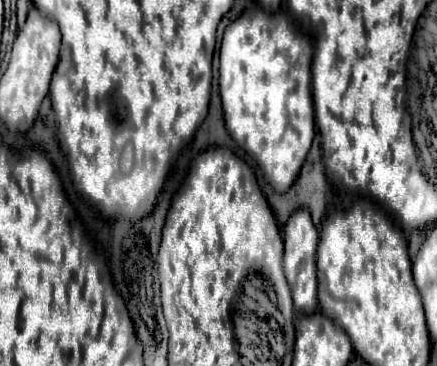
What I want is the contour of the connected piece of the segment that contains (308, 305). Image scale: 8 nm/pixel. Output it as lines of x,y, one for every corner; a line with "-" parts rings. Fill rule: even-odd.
297,209
283,227
283,241
285,241
285,277
293,291
293,303
297,313
313,313
317,309
317,273
315,273
315,253
319,243
319,233
311,221
307,209

